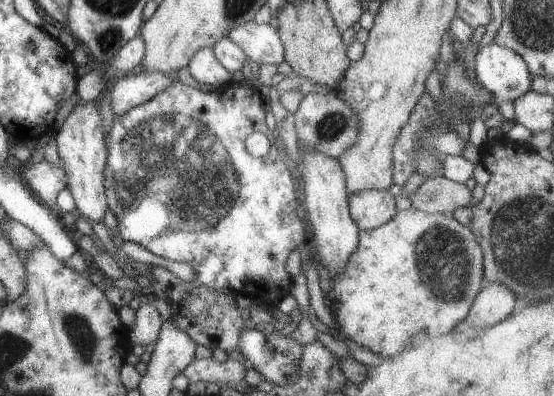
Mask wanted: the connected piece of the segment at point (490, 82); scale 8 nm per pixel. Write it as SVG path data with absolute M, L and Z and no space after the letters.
M492 42L476 53L476 75L496 100L514 101L530 91L533 76L520 55Z

